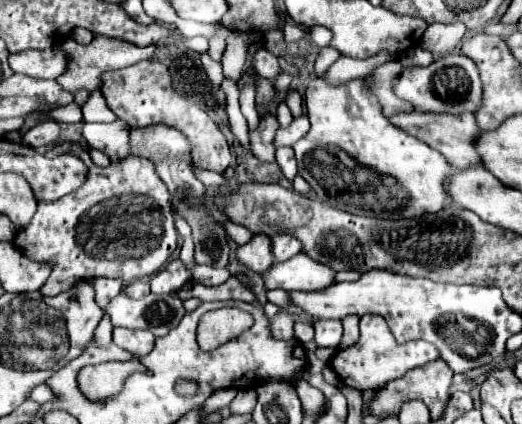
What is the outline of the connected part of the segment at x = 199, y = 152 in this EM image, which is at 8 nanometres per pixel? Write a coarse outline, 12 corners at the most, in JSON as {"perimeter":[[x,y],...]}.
{"perimeter":[[156,60],[102,76],[108,108],[132,128],[186,134],[194,164],[224,172],[230,146],[172,88]]}

